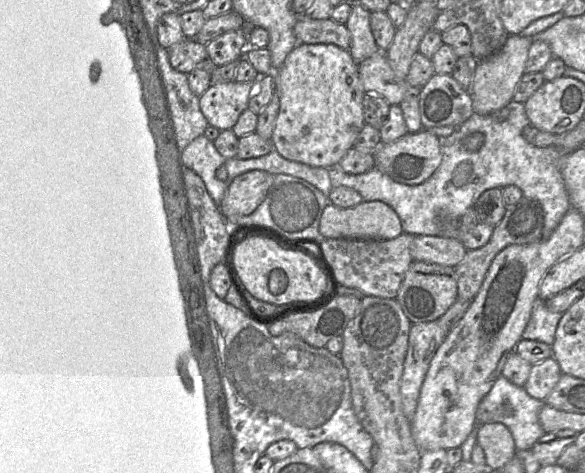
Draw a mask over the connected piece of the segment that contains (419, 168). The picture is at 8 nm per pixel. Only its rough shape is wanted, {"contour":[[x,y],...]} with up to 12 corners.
{"contour":[[427,129],[374,152],[375,167],[399,183],[429,179],[442,140]]}

